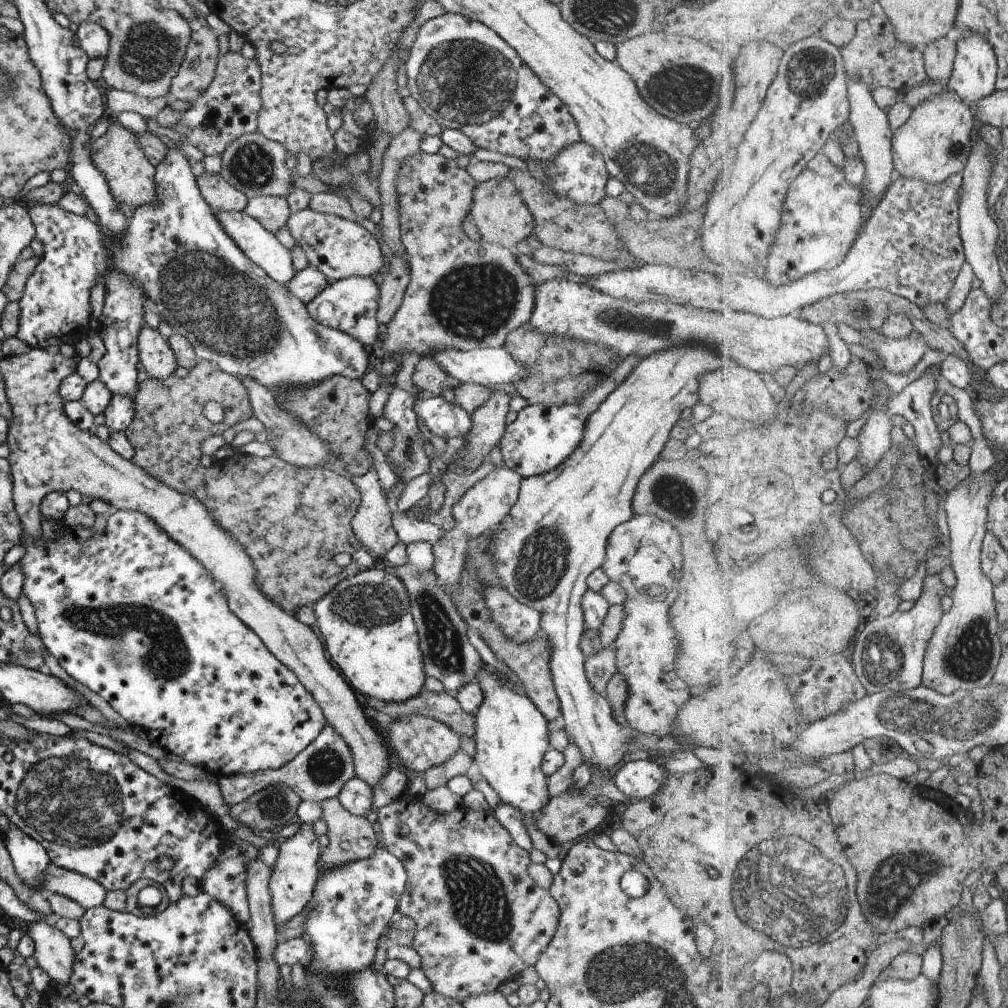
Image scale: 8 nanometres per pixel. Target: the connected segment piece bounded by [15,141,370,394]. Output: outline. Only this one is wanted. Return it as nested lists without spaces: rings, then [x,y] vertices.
[[[166,141],[168,145],[168,151],[166,157],[156,167],[154,167],[154,181],[155,181],[155,198],[153,204],[142,204],[135,207],[134,213],[131,216],[130,225],[125,229],[126,231],[119,239],[103,239],[103,234],[96,223],[91,222],[87,218],[76,215],[62,208],[59,208],[56,204],[50,205],[31,205],[27,206],[29,218],[33,223],[34,238],[42,242],[43,252],[41,260],[35,266],[34,271],[27,277],[24,284],[24,289],[21,298],[18,300],[19,305],[19,318],[18,329],[15,334],[19,340],[23,340],[31,349],[43,349],[45,346],[59,346],[59,344],[69,344],[69,346],[75,346],[79,340],[87,340],[89,336],[89,328],[87,322],[90,318],[90,304],[89,293],[91,287],[94,287],[97,283],[103,283],[102,276],[109,270],[115,269],[121,271],[122,275],[127,275],[134,283],[139,283],[144,288],[146,298],[149,298],[156,304],[157,314],[162,320],[167,322],[169,328],[173,333],[184,336],[193,348],[193,352],[196,353],[198,360],[208,360],[209,364],[216,366],[217,369],[221,369],[221,372],[230,373],[232,376],[240,377],[241,379],[256,380],[257,384],[262,384],[265,388],[268,388],[271,392],[278,391],[287,387],[291,390],[293,387],[305,387],[311,386],[315,383],[320,383],[322,380],[329,379],[335,375],[341,375],[348,379],[360,379],[367,370],[367,363],[370,354],[370,350],[365,348],[358,340],[350,337],[344,332],[324,327],[322,324],[317,324],[306,311],[306,304],[303,304],[300,300],[297,300],[286,288],[285,285],[276,283],[272,278],[269,278],[262,268],[259,268],[256,264],[253,264],[249,258],[247,258],[240,248],[225,234],[220,223],[217,222],[213,211],[210,206],[203,200],[200,195],[195,178],[191,174],[190,163],[185,159],[185,156],[174,145]]]

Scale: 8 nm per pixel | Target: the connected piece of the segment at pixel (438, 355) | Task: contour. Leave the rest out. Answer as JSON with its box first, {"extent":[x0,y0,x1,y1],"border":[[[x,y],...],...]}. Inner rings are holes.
{"extent":[427,347,526,388],"border":[[[443,347],[437,349],[431,354],[427,354],[429,358],[435,361],[435,364],[442,368],[451,378],[455,378],[460,383],[475,383],[491,388],[499,386],[499,384],[512,383],[517,379],[522,379],[526,375],[526,371],[516,363],[511,355],[501,347],[494,349],[471,349],[468,351],[458,351]]]}

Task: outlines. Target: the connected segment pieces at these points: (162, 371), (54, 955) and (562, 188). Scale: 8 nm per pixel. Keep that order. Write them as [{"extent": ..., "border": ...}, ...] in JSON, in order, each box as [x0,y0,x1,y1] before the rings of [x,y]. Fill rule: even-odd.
[{"extent":[137,324,177,379],"border":[[[144,324],[137,337],[138,367],[151,379],[164,379],[177,368],[176,358],[157,330]]]},{"extent":[23,921,75,985],"border":[[[39,921],[23,928],[33,941],[32,956],[41,970],[51,981],[67,985],[75,956],[69,943],[70,938],[55,928],[53,923]]]},{"extent":[542,142,608,205],"border":[[[583,142],[569,145],[558,152],[551,163],[542,167],[549,181],[545,186],[560,197],[571,199],[580,205],[598,204],[599,200],[605,196],[605,185],[608,179],[602,156],[597,150]]]}]

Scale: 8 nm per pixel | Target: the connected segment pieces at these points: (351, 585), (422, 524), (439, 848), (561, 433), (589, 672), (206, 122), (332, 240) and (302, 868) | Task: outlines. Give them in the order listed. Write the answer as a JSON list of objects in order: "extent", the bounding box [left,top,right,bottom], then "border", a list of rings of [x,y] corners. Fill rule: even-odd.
[{"extent":[311,567,426,703],"border":[[[371,567],[354,576],[346,576],[311,607],[315,626],[325,638],[324,648],[330,656],[331,664],[339,668],[339,672],[356,694],[384,703],[402,703],[421,692],[426,674],[419,650],[419,637],[407,606],[405,587],[391,570]]]},{"extent":[390,511,443,545],"border":[[[396,511],[390,514],[393,530],[404,545],[415,541],[427,541],[433,544],[443,533],[442,530],[416,516]]]},{"extent":[376,798,560,1002],"border":[[[417,798],[407,802],[407,806],[405,806],[405,810],[401,814],[397,814],[397,800],[392,800],[385,806],[378,808],[376,813],[376,831],[382,836],[381,841],[384,844],[384,848],[401,862],[406,872],[405,886],[401,896],[398,898],[397,910],[402,915],[408,916],[415,923],[411,947],[419,954],[420,969],[429,980],[435,993],[459,1002],[467,999],[469,995],[495,991],[501,981],[517,979],[518,974],[522,970],[525,970],[528,966],[534,966],[539,953],[549,944],[551,937],[555,934],[560,912],[549,891],[539,888],[528,875],[527,869],[531,862],[528,852],[523,850],[516,842],[513,842],[507,830],[496,819],[495,812],[469,810],[469,808],[461,804],[449,812],[439,813],[428,809],[421,799]]]},{"extent":[498,405,586,478],"border":[[[527,405],[516,412],[516,417],[506,424],[498,447],[504,466],[522,478],[543,474],[558,467],[582,439],[586,418],[575,405]]]},{"extent":[584,647,617,696],"border":[[[611,647],[597,650],[584,662],[584,673],[591,688],[603,696],[607,681],[617,672]]]},{"extent":[172,51,260,157],"border":[[[227,51],[217,59],[214,77],[201,96],[193,99],[185,111],[181,111],[178,121],[172,126],[179,132],[184,142],[201,150],[206,157],[219,157],[227,145],[242,134],[256,130],[256,116],[260,107],[260,70],[254,59],[245,59],[240,53]]]},{"extent":[286,208,383,282],"border":[[[305,208],[292,212],[286,226],[291,238],[305,253],[308,264],[321,271],[329,282],[347,277],[374,278],[383,266],[377,240],[359,223]]]},{"extent":[268,823,321,930],"border":[[[300,823],[295,834],[276,843],[278,855],[268,880],[270,909],[275,930],[277,927],[282,927],[283,923],[293,920],[293,917],[310,901],[315,881],[319,877],[316,862],[321,849],[318,837],[313,833],[311,825],[307,823]]]}]

